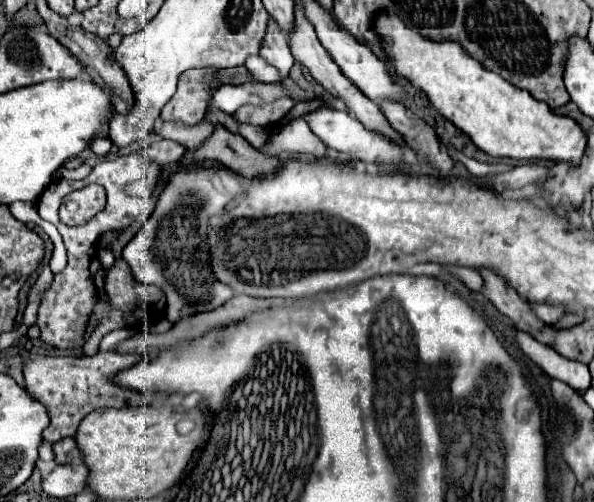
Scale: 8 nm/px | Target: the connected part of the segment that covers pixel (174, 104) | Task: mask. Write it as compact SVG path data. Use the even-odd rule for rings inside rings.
M189 69L179 77L175 95L161 109L163 121L179 121L183 125L197 125L203 121L211 95L221 87L217 79L219 69Z

